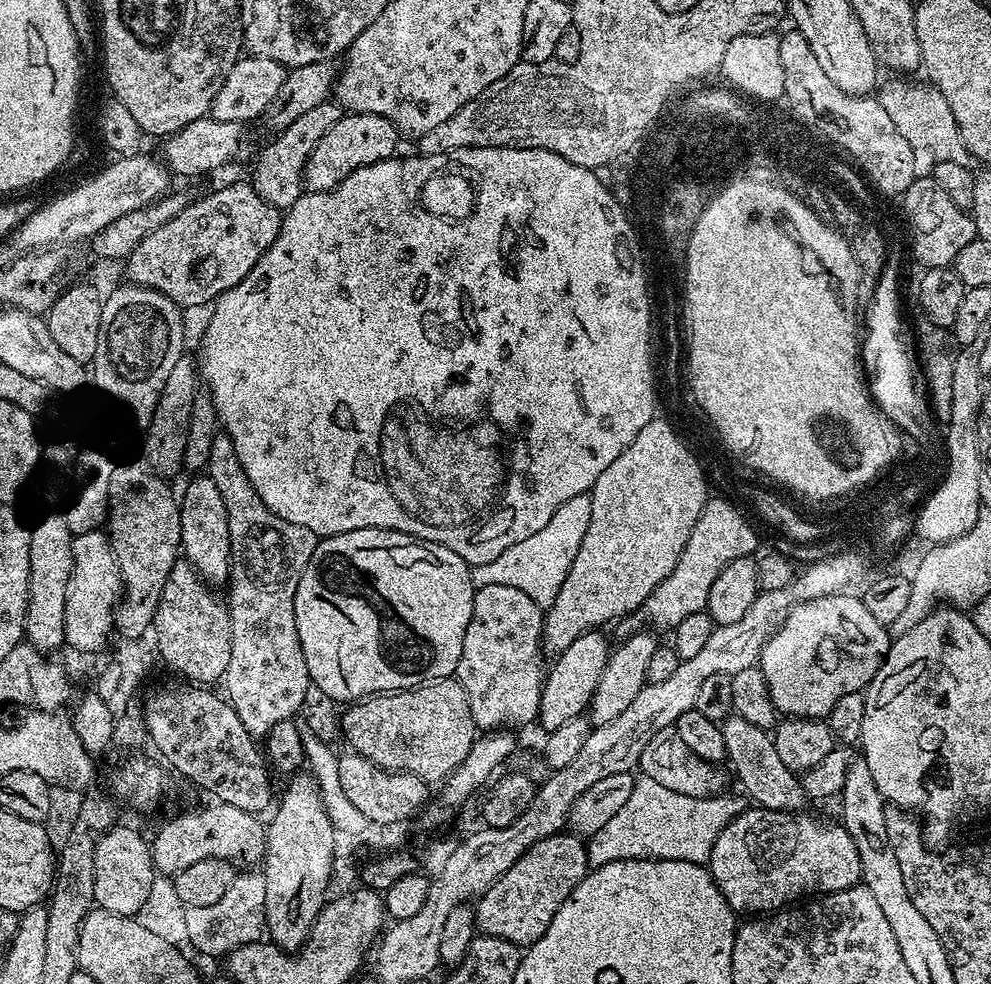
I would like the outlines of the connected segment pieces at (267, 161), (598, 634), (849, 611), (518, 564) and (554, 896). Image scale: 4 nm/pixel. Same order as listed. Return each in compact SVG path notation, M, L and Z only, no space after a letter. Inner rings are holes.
M335 102L314 106L306 114L302 114L302 118L290 122L290 126L286 126L286 130L275 133L271 137L272 141L261 152L259 149L258 155L251 165L251 167L253 166L252 177L250 177L252 189L262 198L266 198L266 202L270 202L270 206L281 210L294 206L294 202L298 202L298 198L305 193L306 158L310 158L310 152L314 150L314 146L318 146L322 134L326 134L326 130L330 130L330 126L334 126L334 122L338 122L341 115L342 109Z
M593 630L574 638L566 650L562 650L551 661L544 677L544 686L540 695L540 715L538 724L544 727L545 733L558 730L570 718L578 718L585 715L588 710L588 703L594 698L594 690L598 686L598 678L602 678L602 670L606 670L606 662L610 651L610 643L604 637L605 633L600 630Z
M837 594L814 598L810 602L795 604L787 618L764 643L758 667L770 686L770 698L781 713L792 718L824 718L843 695L863 693L872 683L874 674L882 666L890 643L889 629L870 610L866 610L859 595Z
M591 495L570 498L570 502L562 502L558 510L554 510L554 518L542 526L542 530L530 534L523 542L514 542L494 562L477 564L472 568L472 582L476 588L482 586L514 586L514 590L522 590L526 598L530 598L540 608L547 609L558 598L558 590L562 590L562 582L566 582L566 574L570 574L570 566L574 562L574 554L578 554L586 529L590 527Z
M557 834L542 838L506 874L497 878L475 901L476 926L483 935L502 938L527 946L546 934L546 926L554 922L554 914L570 898L574 886L590 871L585 841L575 834Z

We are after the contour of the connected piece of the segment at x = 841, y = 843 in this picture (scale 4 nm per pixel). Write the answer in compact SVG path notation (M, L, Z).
M748 806L718 834L706 867L733 912L771 914L789 907L790 902L861 883L858 846L843 823L827 824L816 816L804 815Z

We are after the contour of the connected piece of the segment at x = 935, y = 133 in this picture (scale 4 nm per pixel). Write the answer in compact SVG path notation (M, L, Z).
M894 78L898 80L884 81L879 85L876 99L882 106L890 120L897 127L898 132L906 142L913 144L917 155L928 158L931 163L938 161L956 162L959 165L969 165L970 157L962 142L961 131L947 105L946 98L931 83L908 82L906 78Z

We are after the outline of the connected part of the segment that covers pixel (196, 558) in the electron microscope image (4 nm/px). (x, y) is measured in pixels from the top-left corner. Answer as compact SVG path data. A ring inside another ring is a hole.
M196 474L190 480L192 481L185 486L184 493L179 493L178 496L183 559L196 569L205 584L209 586L227 585L228 572L232 569L232 555L230 554L230 526L226 522L226 502L222 502L222 493L218 491L218 486L214 486L214 478L210 478L207 474Z

